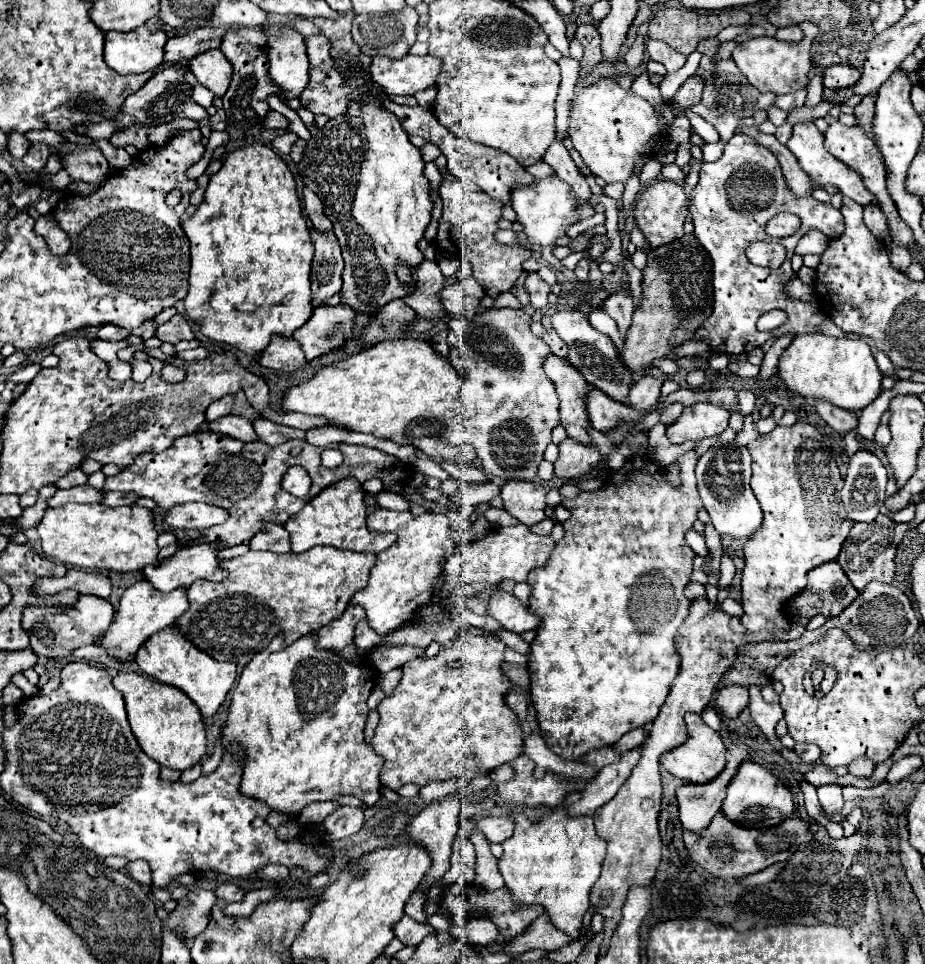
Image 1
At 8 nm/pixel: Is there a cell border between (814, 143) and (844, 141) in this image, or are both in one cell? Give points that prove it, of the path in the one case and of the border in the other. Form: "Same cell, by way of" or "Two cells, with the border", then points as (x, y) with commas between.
Two cells, with the border (823, 133), (826, 150), (841, 163), (847, 164), (853, 171), (856, 171), (857, 175), (861, 176), (864, 186), (869, 190)

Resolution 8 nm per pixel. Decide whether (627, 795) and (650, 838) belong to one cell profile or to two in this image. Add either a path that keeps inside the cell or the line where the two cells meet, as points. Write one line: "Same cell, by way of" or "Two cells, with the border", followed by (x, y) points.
Same cell, by way of (639, 817)

